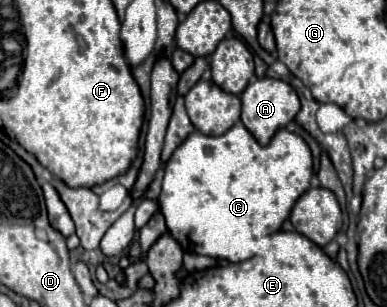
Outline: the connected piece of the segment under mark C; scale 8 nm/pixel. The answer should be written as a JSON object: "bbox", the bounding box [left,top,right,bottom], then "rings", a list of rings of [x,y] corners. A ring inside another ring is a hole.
{"bbox":[159,123,311,263],"rings":[[[241,123],[233,125],[227,133],[219,137],[209,137],[193,131],[167,161],[159,195],[159,209],[165,217],[171,237],[181,245],[185,253],[241,263],[255,255],[257,239],[281,229],[295,201],[309,189],[311,177],[311,151],[299,135],[289,133],[287,129],[279,129],[267,147],[259,145]]]}

